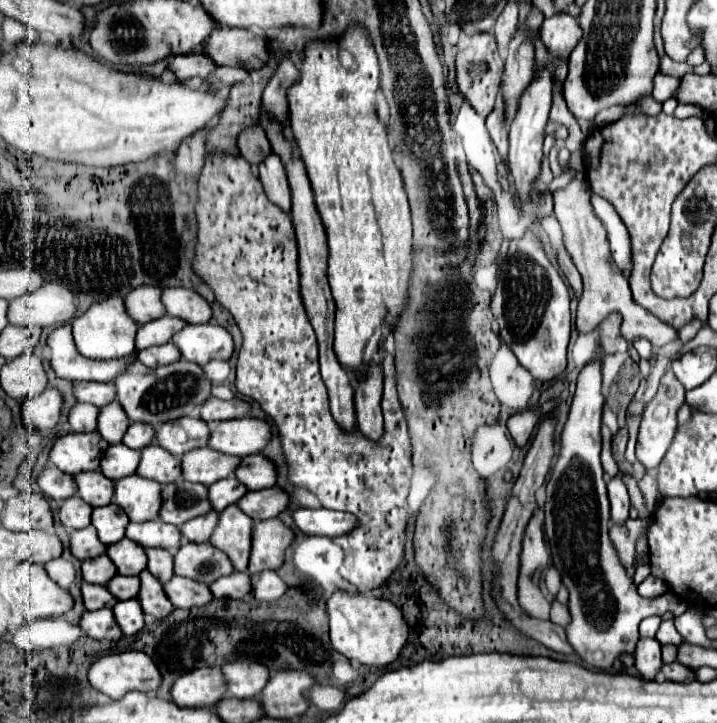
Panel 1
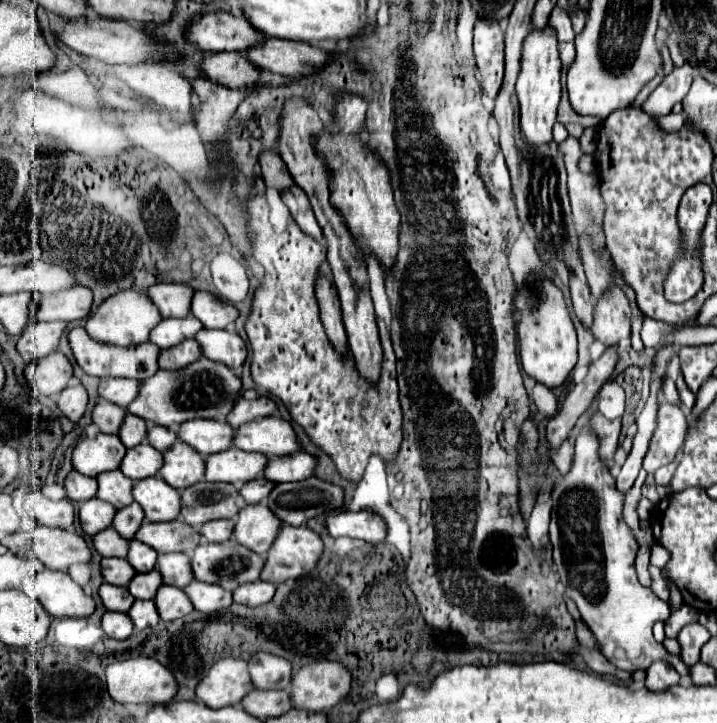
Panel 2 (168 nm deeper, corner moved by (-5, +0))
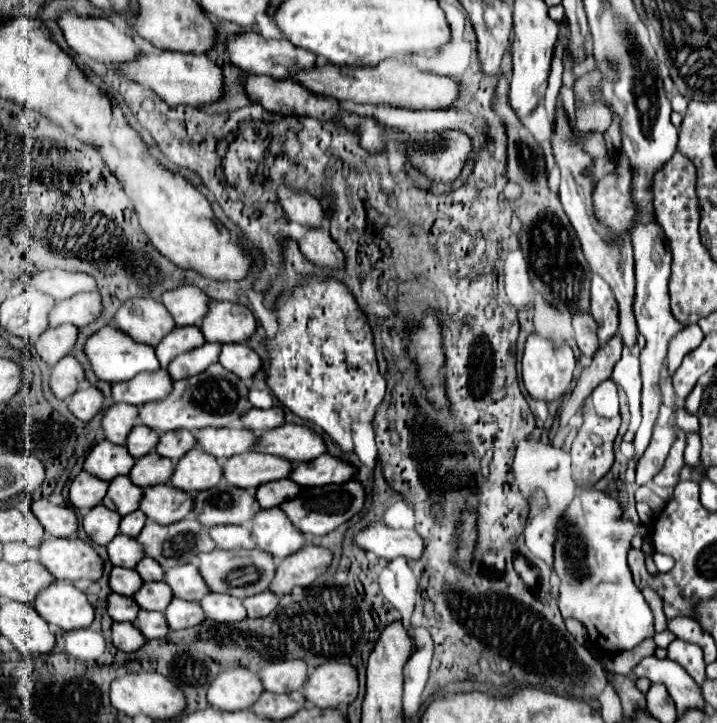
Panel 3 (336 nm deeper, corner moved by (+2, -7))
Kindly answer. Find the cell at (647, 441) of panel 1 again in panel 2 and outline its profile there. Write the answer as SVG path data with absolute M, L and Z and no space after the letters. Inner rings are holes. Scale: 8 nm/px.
M667 400L661 402L657 428L649 442L649 450L643 458L643 468L647 472L655 472L657 468L671 464L677 450L683 446L685 434L687 434L687 420L679 404L673 404Z

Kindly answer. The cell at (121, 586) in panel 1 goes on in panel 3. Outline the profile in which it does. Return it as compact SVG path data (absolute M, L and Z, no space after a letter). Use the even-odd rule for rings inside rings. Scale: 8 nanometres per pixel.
M164 581L144 583L142 589L134 595L136 603L140 603L140 607L146 611L164 611L170 605L172 597L174 597L174 593L172 593L170 585Z

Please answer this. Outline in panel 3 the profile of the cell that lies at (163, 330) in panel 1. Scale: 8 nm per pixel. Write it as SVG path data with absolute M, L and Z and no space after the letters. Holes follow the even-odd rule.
M176 327L174 331L170 331L156 347L156 357L160 361L160 365L166 369L168 363L180 355L186 353L190 349L200 347L202 343L206 343L200 327Z

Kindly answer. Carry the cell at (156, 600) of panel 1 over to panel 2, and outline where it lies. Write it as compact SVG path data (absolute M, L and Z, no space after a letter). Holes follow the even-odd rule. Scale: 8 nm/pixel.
M167 584L159 586L157 596L155 596L155 606L161 620L175 620L193 610L193 604L187 600L183 590L175 586L167 586Z

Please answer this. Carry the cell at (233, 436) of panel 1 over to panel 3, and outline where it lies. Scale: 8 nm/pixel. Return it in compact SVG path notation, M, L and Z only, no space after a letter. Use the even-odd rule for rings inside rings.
M286 423L284 427L276 427L258 437L258 451L272 453L284 457L292 463L312 461L318 455L326 453L324 439L306 425Z

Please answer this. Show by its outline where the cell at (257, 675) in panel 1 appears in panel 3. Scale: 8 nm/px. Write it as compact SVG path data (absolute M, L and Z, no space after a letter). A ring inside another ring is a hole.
M294 659L294 661L266 665L258 675L260 675L266 691L292 693L292 691L302 689L302 685L308 677L308 667L302 659Z

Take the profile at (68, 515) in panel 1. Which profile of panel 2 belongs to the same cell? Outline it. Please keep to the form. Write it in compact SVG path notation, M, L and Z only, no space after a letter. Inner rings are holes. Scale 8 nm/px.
M91 498L83 502L79 508L79 522L83 532L89 536L93 536L95 532L101 532L111 524L111 514L115 514L115 508L111 508L111 504L99 498Z

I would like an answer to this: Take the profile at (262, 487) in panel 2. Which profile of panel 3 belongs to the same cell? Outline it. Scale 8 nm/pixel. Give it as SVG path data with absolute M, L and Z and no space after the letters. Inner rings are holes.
M280 479L280 481L260 485L256 491L256 499L264 509L272 509L272 507L280 507L284 501L300 495L300 491L304 491L304 487L300 487L292 479Z

